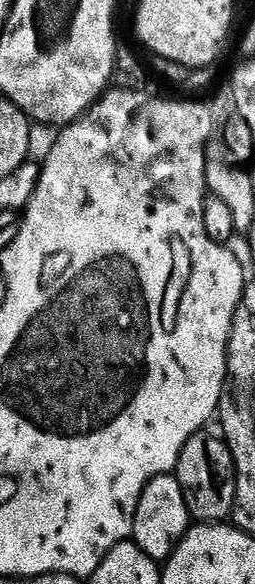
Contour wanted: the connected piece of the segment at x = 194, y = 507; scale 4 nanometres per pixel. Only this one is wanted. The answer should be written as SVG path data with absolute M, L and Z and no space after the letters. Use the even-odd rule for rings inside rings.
M201 432L186 440L174 473L178 484L182 484L189 515L200 524L224 524L231 519L234 508L234 456L230 456L223 437L208 433Z

